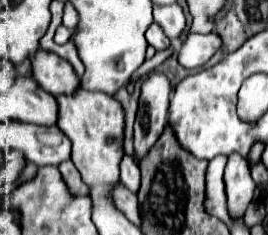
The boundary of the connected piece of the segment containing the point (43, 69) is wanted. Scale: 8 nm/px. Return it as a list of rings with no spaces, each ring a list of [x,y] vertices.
[[[38,50],[38,54],[32,60],[32,66],[34,66],[34,80],[54,96],[60,94],[68,96],[80,88],[80,78],[76,76],[74,68],[56,54]]]

